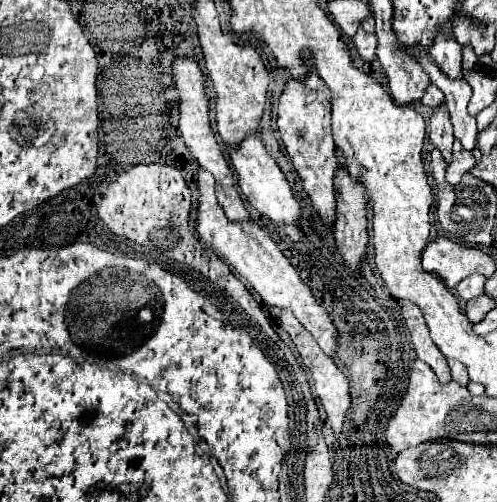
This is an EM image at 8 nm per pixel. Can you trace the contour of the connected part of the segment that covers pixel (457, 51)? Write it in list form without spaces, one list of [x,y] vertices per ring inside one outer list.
[[[450,22],[440,26],[430,54],[432,62],[436,62],[444,74],[450,78],[462,78],[462,46],[450,36]]]

